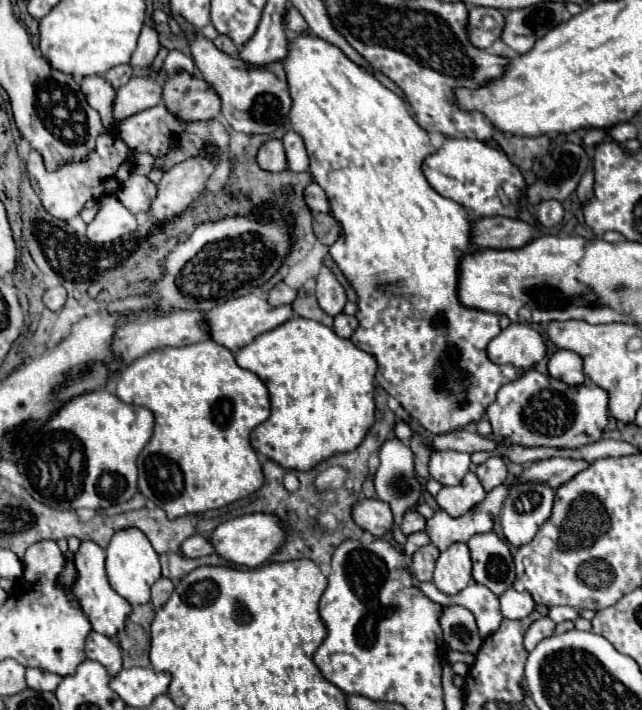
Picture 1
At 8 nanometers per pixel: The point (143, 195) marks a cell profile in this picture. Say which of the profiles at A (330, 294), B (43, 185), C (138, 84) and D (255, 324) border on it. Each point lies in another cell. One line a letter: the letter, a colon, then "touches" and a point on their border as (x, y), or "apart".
A: apart
B: touches (122, 182)
C: apart
D: apart

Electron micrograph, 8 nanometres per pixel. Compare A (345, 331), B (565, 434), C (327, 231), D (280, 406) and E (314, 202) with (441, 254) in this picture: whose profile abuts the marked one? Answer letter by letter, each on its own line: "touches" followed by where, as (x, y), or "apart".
A: touches (357, 325)
B: touches (497, 393)
C: touches (339, 226)
D: touches (369, 354)
E: touches (323, 192)

